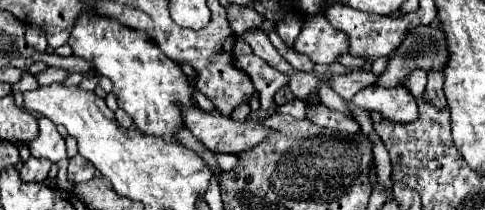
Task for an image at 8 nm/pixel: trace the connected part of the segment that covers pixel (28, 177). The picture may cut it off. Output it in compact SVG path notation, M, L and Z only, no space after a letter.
M31 156L27 162L23 162L23 166L19 170L21 180L25 180L25 182L45 182L51 166L53 166L51 160Z

